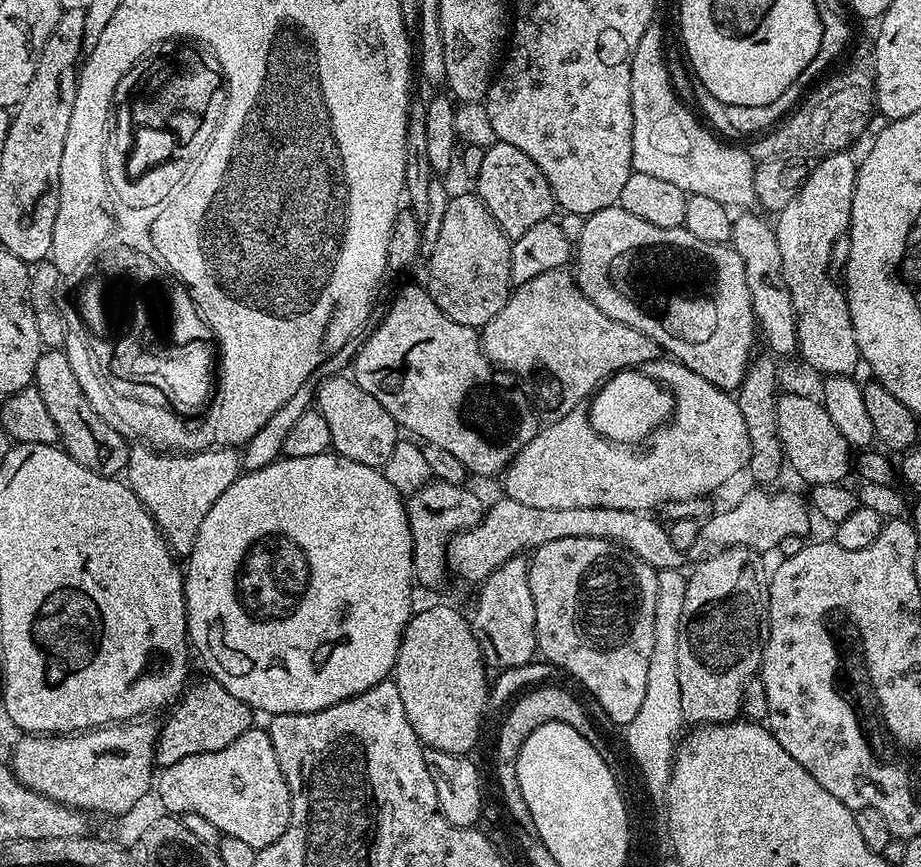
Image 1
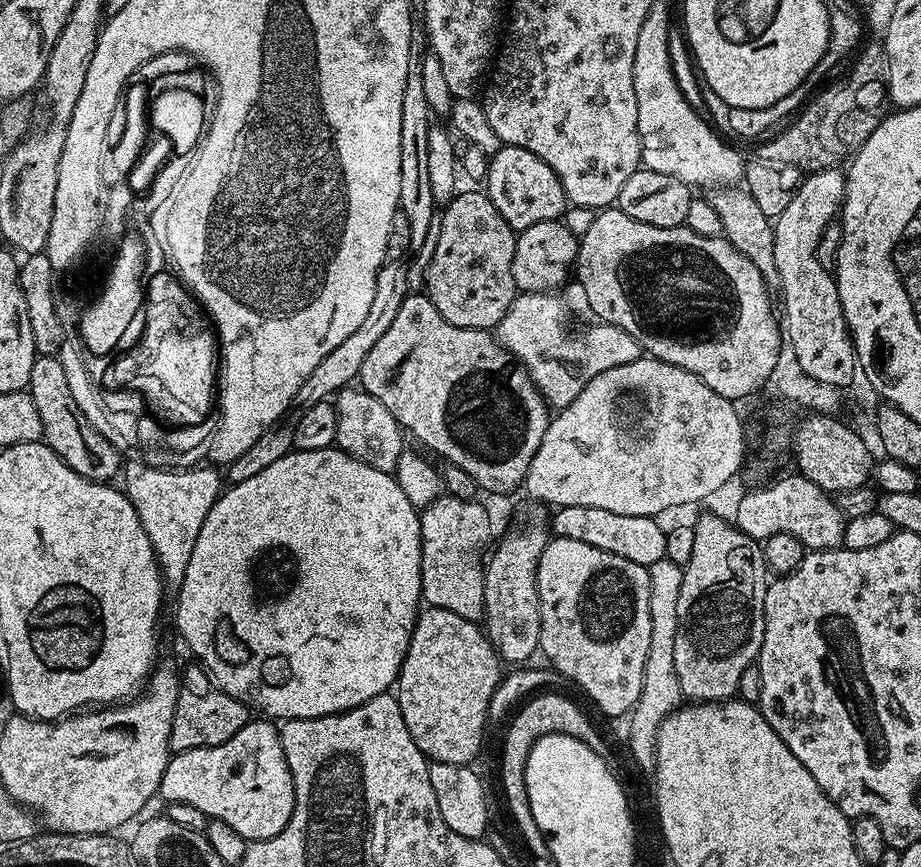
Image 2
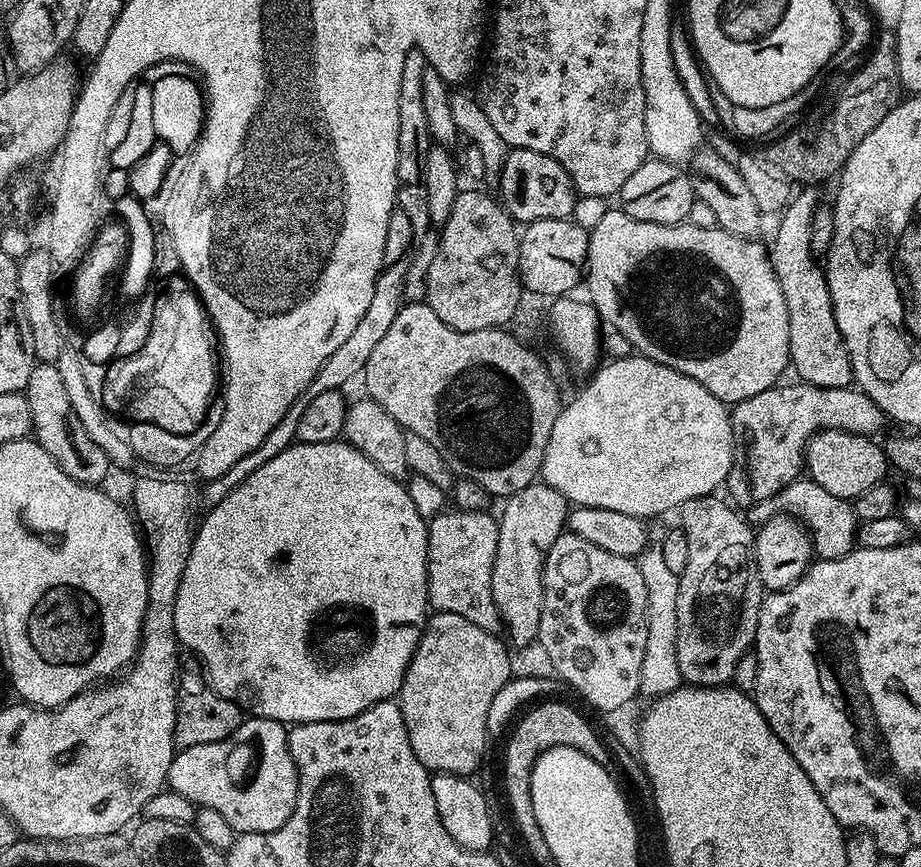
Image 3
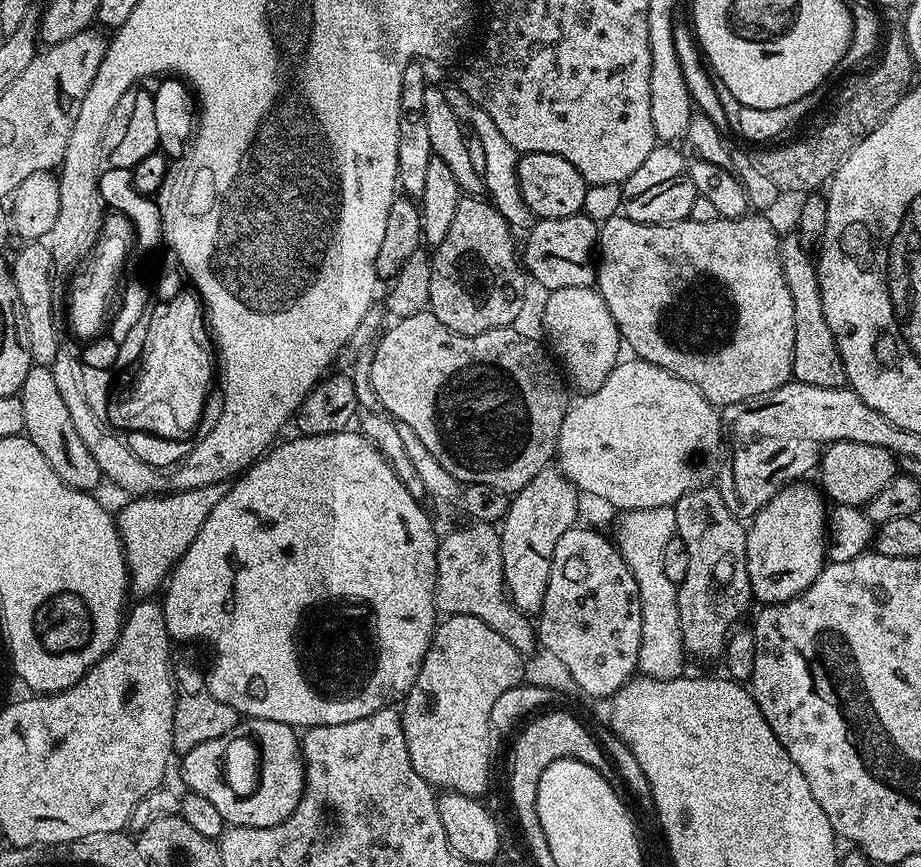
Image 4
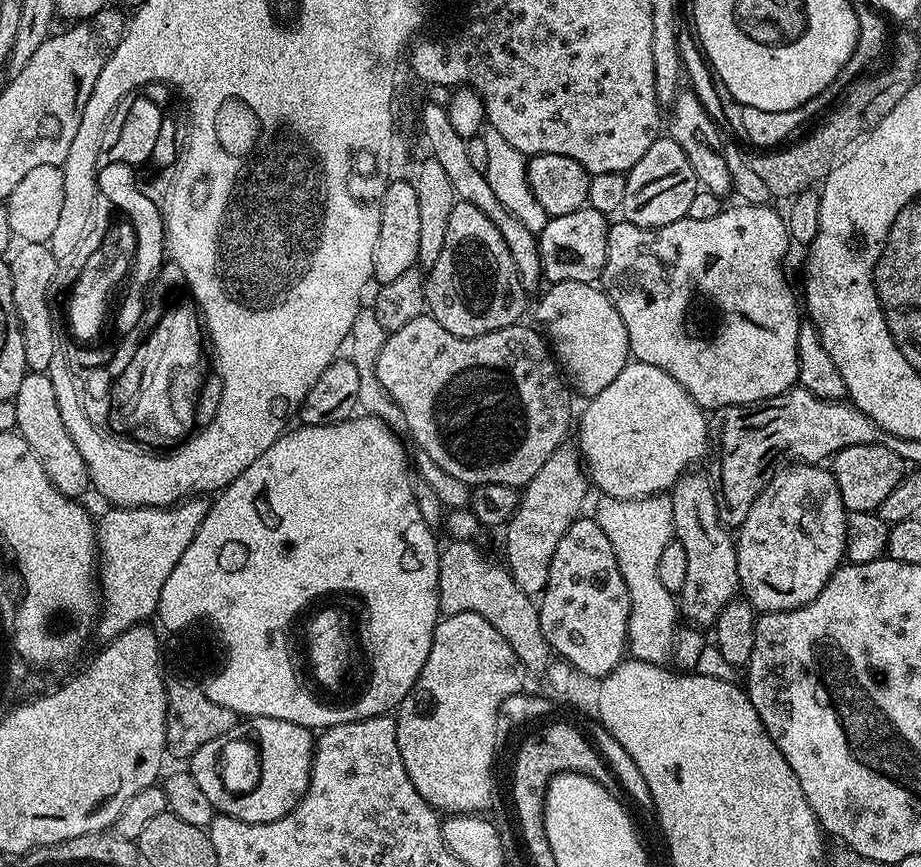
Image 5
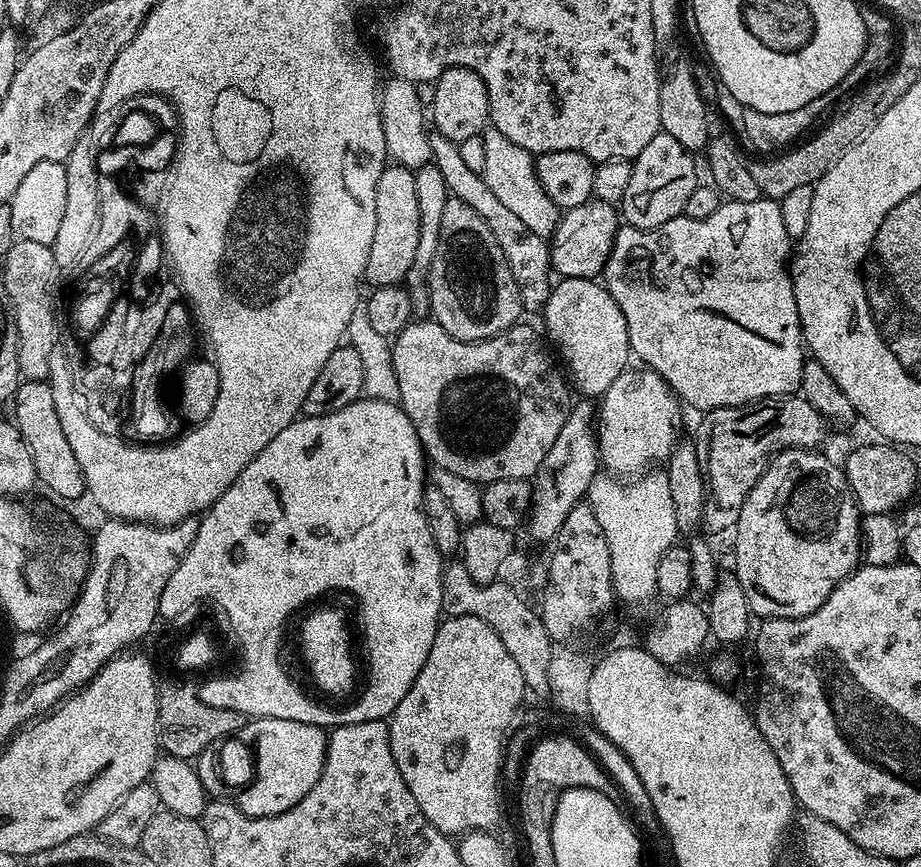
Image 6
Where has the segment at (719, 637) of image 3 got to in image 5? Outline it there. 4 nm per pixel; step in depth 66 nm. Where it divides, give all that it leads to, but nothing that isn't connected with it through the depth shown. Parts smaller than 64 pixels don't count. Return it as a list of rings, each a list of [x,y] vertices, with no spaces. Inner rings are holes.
[[[689,470],[680,477],[679,482],[670,490],[672,509],[674,510],[674,536],[682,542],[686,549],[687,569],[686,586],[678,593],[678,608],[689,620],[692,626],[715,625],[716,616],[730,601],[737,599],[740,592],[740,579],[738,578],[738,558],[736,557],[736,541],[733,533],[729,531],[722,519],[722,504],[718,499],[715,487],[708,485],[706,477],[700,470]]]

